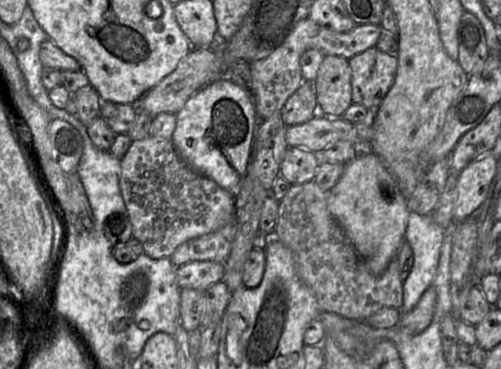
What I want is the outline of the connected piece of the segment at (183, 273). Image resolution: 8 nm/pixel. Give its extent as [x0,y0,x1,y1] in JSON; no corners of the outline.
[176,261,224,292]

